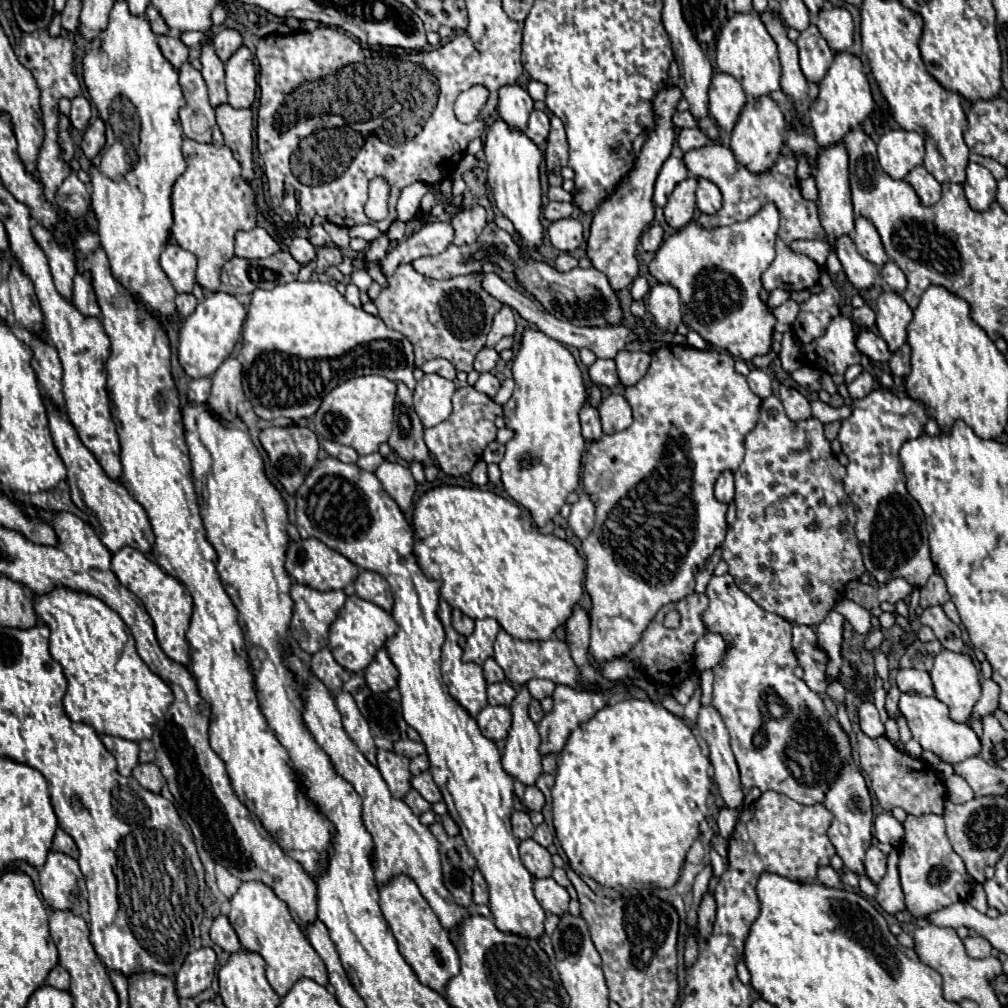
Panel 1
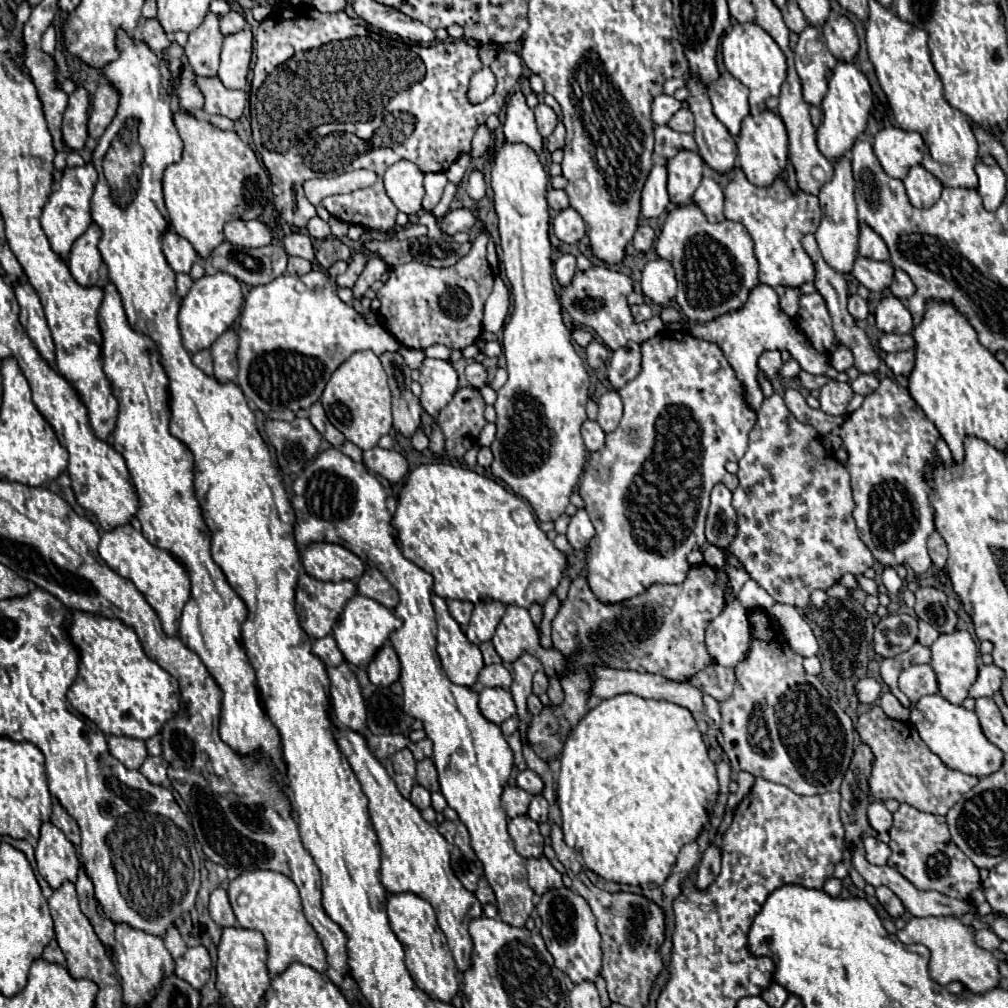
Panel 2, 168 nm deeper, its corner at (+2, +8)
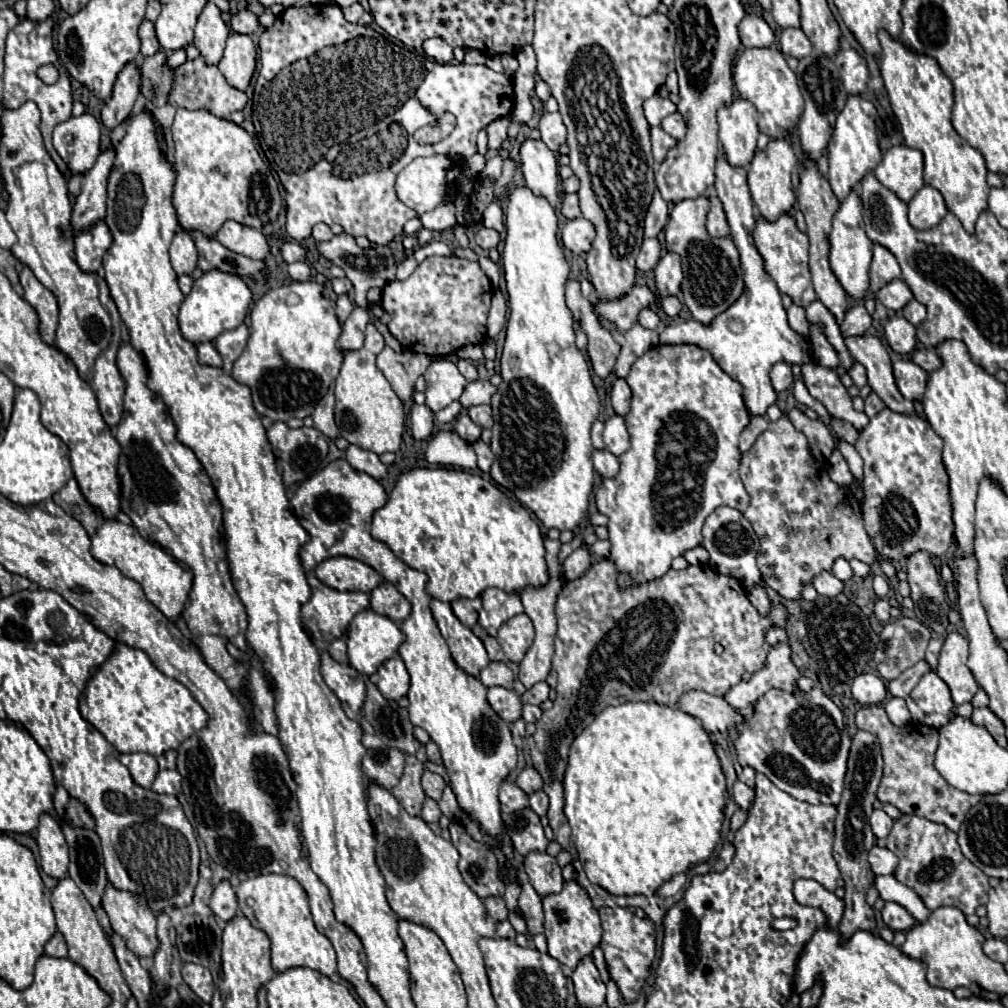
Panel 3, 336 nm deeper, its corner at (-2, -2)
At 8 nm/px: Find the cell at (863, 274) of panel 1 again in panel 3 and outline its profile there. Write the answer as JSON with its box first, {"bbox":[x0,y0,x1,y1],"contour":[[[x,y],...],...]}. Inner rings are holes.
{"bbox":[876,278,914,312],"contour":[[[896,278],[896,280],[888,282],[884,288],[880,288],[878,294],[876,294],[876,298],[878,298],[886,308],[898,312],[898,310],[902,310],[914,296],[912,296],[910,288],[908,288],[900,278]]]}

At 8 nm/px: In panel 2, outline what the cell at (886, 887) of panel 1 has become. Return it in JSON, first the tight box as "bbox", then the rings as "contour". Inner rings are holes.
{"bbox":[876,886,906,918],"contour":[[[878,886],[878,888],[876,888],[876,898],[878,898],[878,902],[884,906],[884,910],[886,910],[892,918],[900,918],[900,916],[904,916],[906,910],[904,910],[900,898],[898,898],[890,888],[886,888],[886,886]]]}

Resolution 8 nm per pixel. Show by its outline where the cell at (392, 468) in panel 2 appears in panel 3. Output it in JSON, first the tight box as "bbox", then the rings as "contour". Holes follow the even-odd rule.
{"bbox":[346,446,388,480],"contour":[[[348,446],[346,460],[350,462],[352,468],[370,474],[376,480],[380,480],[380,478],[384,478],[388,474],[388,466],[382,464],[380,458],[374,452],[370,452],[370,450],[362,450],[358,446]]]}

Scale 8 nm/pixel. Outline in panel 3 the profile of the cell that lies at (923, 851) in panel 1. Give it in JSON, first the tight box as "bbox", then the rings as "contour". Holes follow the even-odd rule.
{"bbox":[888,816,990,914],"contour":[[[902,816],[894,822],[892,832],[888,834],[888,850],[900,858],[900,864],[894,872],[896,880],[918,892],[930,910],[954,906],[964,914],[974,914],[978,906],[986,904],[990,890],[988,876],[962,856],[956,834],[944,824],[936,824],[918,816]]]}

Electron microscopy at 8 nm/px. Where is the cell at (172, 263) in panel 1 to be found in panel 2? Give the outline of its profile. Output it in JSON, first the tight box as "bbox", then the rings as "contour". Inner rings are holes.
{"bbox":[162,230,198,274],"contour":[[[168,230],[164,234],[162,250],[164,250],[164,256],[166,256],[166,260],[174,272],[186,272],[188,274],[192,264],[198,260],[194,246],[186,238],[178,236],[174,230]]]}

